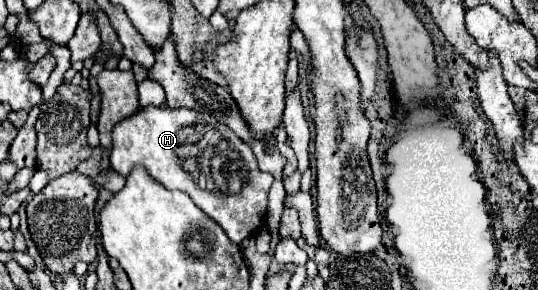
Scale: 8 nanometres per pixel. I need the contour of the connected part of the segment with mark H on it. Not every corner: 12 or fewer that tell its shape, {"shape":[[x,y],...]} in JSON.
{"shape":[[140,107],[110,165],[188,193],[236,245],[274,181],[216,117]]}

